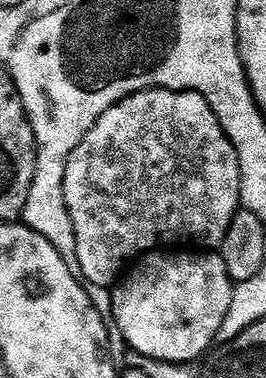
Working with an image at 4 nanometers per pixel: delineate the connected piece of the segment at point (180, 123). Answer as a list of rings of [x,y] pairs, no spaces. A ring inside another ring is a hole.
[[[163,89],[139,91],[126,97],[118,105],[106,109],[106,113],[102,113],[100,120],[93,125],[90,133],[86,133],[86,137],[80,142],[78,149],[74,149],[74,153],[69,157],[66,165],[64,192],[70,221],[74,221],[79,274],[93,287],[111,288],[125,274],[129,265],[135,264],[149,251],[219,248],[220,242],[226,237],[226,229],[230,229],[230,221],[234,221],[237,211],[242,207],[238,153],[232,142],[226,137],[218,117],[214,115],[214,109],[208,104],[206,97],[202,97],[197,91],[165,91]]]

